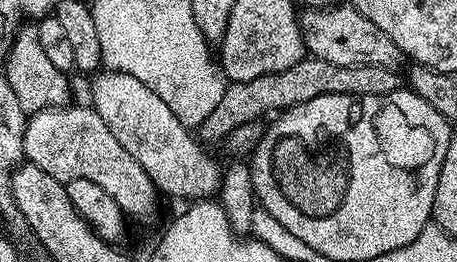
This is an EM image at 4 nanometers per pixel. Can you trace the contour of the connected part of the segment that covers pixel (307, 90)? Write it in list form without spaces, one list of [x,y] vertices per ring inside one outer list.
[[[305,57],[292,68],[276,73],[265,73],[250,81],[234,81],[226,83],[226,91],[220,97],[216,109],[204,117],[204,121],[196,129],[196,135],[203,144],[221,144],[232,130],[245,122],[265,120],[269,111],[281,113],[298,103],[312,101],[312,97],[325,95],[363,95],[364,97],[380,97],[403,86],[404,79],[398,76],[397,70],[384,65],[332,65],[332,61]]]

